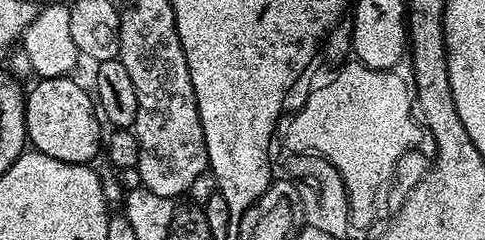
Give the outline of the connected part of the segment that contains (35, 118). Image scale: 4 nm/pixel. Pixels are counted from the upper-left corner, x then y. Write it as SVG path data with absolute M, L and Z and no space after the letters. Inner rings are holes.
M71 76L39 78L31 94L29 90L25 98L27 141L38 153L53 160L91 164L101 153L101 118L92 95L88 91L86 94L74 80Z

